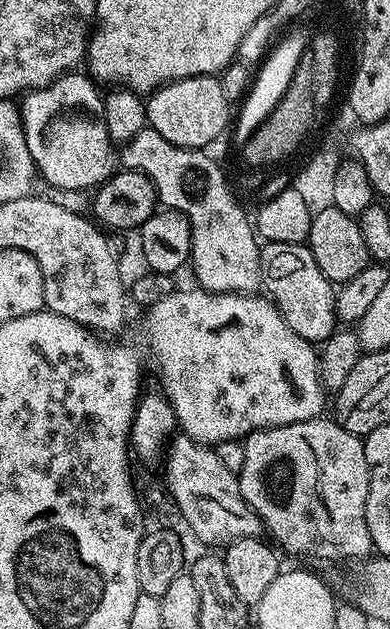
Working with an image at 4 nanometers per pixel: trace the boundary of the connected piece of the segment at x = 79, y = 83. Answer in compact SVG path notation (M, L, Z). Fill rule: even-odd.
M78 73L61 74L48 86L27 91L18 107L26 148L39 177L60 190L91 191L112 177L117 169L116 154L104 127L101 91L96 91L97 83L87 73Z

